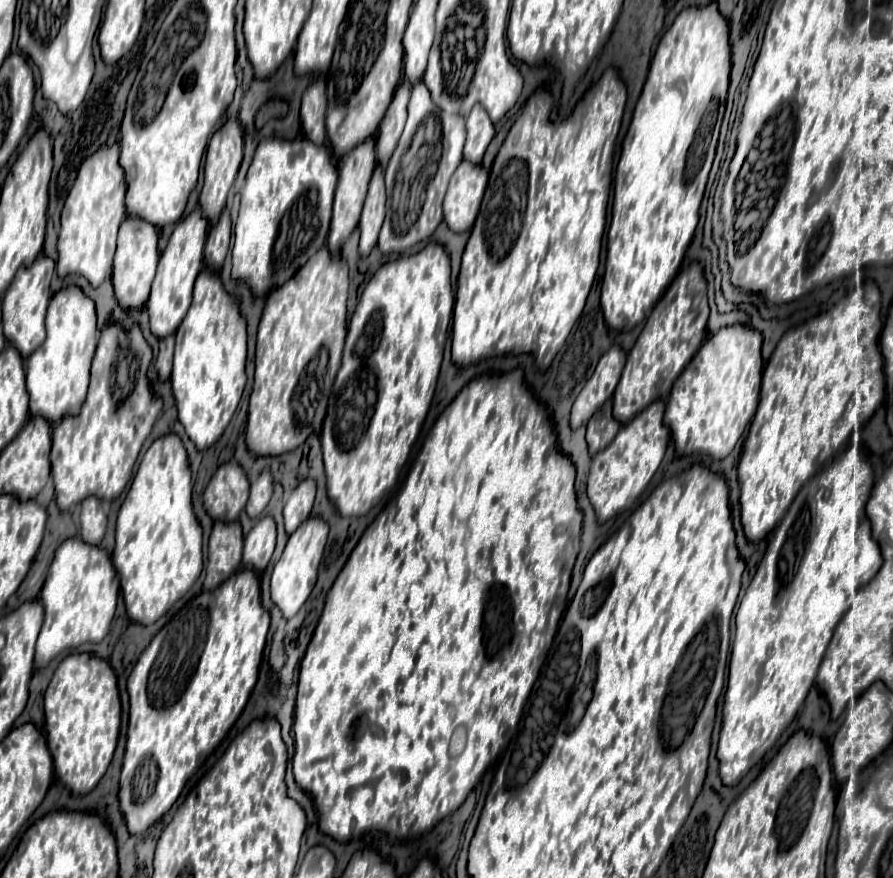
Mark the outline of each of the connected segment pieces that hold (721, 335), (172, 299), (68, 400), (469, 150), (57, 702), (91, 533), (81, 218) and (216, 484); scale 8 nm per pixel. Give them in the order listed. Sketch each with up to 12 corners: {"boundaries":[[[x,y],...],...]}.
{"boundaries":[[[722,328],[674,382],[678,456],[722,460],[760,398],[762,334]],[[184,218],[158,262],[150,330],[178,330],[202,270],[208,222]],[[76,286],[48,306],[26,362],[30,414],[78,416],[98,346],[94,302]],[[476,104],[466,120],[464,160],[480,164],[494,124]],[[68,656],[46,690],[56,776],[92,792],[112,762],[110,664]],[[82,502],[80,538],[98,546],[108,526],[108,506]],[[118,144],[94,152],[62,210],[56,272],[112,276],[126,218]],[[236,462],[216,470],[204,490],[212,520],[236,522],[250,482]]]}

